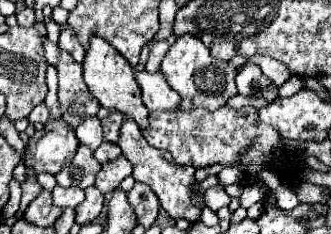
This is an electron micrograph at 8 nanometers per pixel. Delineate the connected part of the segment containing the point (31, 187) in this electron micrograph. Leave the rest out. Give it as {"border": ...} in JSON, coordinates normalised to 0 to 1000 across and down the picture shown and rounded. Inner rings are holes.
{"border":[[[79,709],[79,769],[66,786],[66,863],[60,863],[60,897],[54,897],[54,932],[66,932],[66,906],[79,897],[79,880],[127,821],[127,795],[109,769],[109,735],[97,718]]]}

